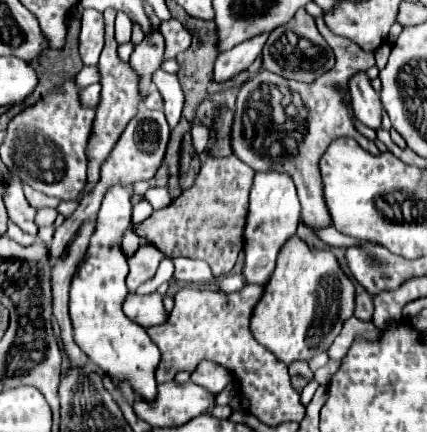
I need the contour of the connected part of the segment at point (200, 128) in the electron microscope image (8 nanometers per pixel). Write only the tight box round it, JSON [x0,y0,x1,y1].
[190,125,209,154]

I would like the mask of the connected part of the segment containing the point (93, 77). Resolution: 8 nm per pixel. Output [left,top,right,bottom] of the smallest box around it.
[74,67,98,89]

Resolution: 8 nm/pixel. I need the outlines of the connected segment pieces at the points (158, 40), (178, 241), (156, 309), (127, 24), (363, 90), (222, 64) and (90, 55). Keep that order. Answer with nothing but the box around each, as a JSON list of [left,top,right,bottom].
[[130,1,164,95],[132,155,254,277],[124,293,168,327],[116,13,132,43],[348,71,382,129],[214,33,268,81],[80,9,104,65]]

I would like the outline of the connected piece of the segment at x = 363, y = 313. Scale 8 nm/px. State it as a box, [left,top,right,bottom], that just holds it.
[354,293,374,321]

